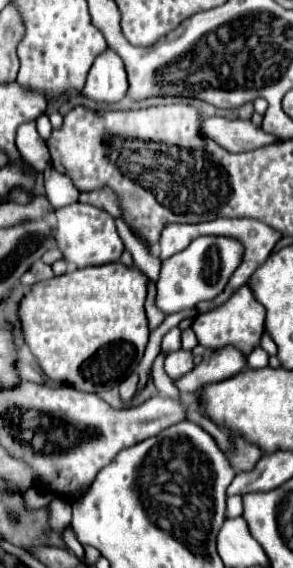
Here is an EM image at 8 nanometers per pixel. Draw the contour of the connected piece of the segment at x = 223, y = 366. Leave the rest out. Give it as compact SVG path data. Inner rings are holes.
M223 347L221 351L213 351L191 373L183 375L173 383L179 389L179 393L191 393L209 383L219 383L237 375L245 365L247 359L241 357L241 351L237 351L235 347Z

